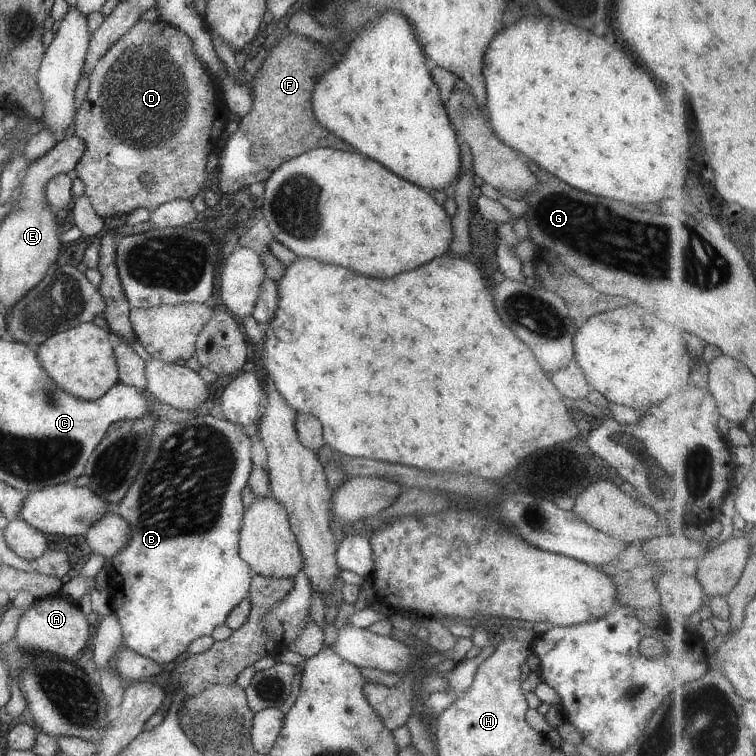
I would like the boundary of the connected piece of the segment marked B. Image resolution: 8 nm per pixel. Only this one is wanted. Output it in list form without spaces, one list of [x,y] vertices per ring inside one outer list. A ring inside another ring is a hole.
[[[195,414],[195,418],[185,422],[160,422],[155,421],[151,430],[150,440],[146,453],[141,462],[141,468],[135,474],[127,493],[121,501],[115,504],[114,512],[127,522],[130,527],[130,538],[112,558],[107,561],[110,570],[109,584],[113,586],[115,594],[121,594],[121,604],[112,614],[120,627],[122,644],[136,654],[159,664],[172,662],[178,655],[186,651],[190,642],[195,639],[211,635],[215,626],[224,624],[227,614],[241,601],[248,597],[250,570],[248,565],[238,556],[238,531],[240,528],[244,505],[241,501],[241,490],[246,486],[251,471],[252,457],[250,456],[250,441],[242,434],[241,426],[233,425],[227,420],[213,418],[204,414]]]

